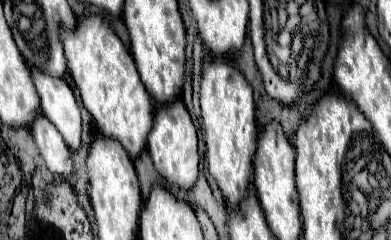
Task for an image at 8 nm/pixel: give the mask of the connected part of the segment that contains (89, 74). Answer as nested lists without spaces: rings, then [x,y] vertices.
[[[87,16],[77,22],[73,30],[61,32],[65,56],[69,62],[69,74],[81,92],[83,106],[95,120],[97,130],[121,142],[127,154],[135,160],[147,142],[153,118],[153,100],[147,94],[135,62],[113,28],[99,16]]]

